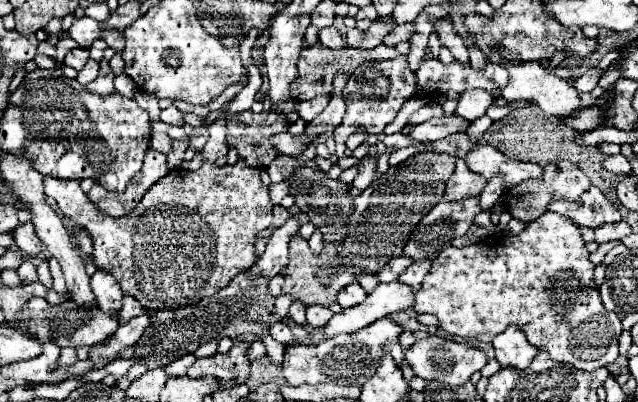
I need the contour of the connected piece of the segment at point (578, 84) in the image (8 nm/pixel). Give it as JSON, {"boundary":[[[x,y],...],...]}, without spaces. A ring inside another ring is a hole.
{"boundary":[[[615,48],[615,52],[613,52],[613,50],[609,50],[609,52],[603,56],[603,60],[601,60],[595,68],[587,70],[581,78],[577,78],[577,80],[575,80],[575,88],[577,88],[577,92],[591,92],[591,90],[597,86],[597,82],[599,82],[599,78],[603,76],[603,72],[605,72],[607,64],[611,64],[611,60],[619,54],[617,50],[619,50],[619,48]]]}

